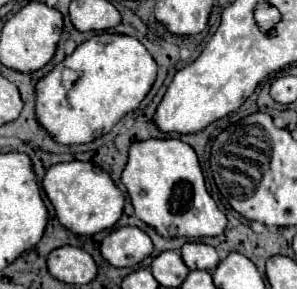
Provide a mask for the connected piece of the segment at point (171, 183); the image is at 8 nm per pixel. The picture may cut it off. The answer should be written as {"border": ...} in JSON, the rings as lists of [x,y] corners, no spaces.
{"border":[[[154,138],[132,144],[122,184],[130,194],[136,216],[162,238],[220,236],[226,230],[226,216],[204,186],[194,148],[176,138]]]}

